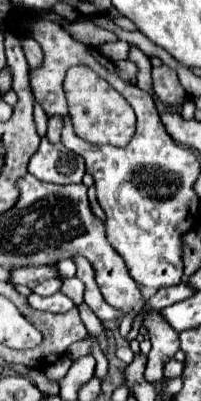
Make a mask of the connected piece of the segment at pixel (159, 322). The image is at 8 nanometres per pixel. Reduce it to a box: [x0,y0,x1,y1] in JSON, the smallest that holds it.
[143,311,179,383]

